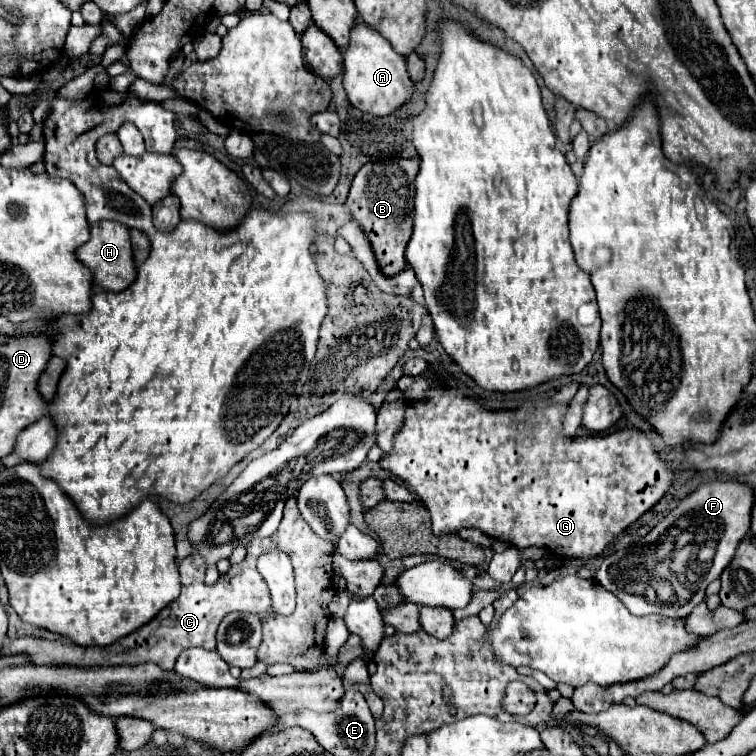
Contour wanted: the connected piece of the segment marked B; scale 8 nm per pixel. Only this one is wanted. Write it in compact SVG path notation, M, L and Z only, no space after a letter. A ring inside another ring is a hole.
M397 159L397 161L385 161L385 163L367 163L359 169L359 173L353 179L349 197L347 197L347 209L351 211L353 219L365 229L369 243L373 245L373 253L377 257L377 265L381 273L387 277L393 277L401 273L401 269L407 265L405 261L405 247L413 235L413 187L411 181L415 181L419 169L419 159Z

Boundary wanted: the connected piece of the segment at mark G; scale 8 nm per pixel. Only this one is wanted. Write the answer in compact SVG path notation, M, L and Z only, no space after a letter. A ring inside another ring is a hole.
M439 387L435 389L435 393L425 399L425 401L413 401L407 405L407 413L405 413L405 423L401 427L401 431L395 435L395 449L391 455L385 455L385 459L381 459L381 467L391 471L395 477L403 479L409 489L423 501L423 505L427 507L427 511L431 513L431 521L433 521L433 533L459 533L463 527L475 527L481 529L483 533L487 533L493 539L499 539L507 545L519 547L519 549L527 549L531 545L537 547L545 547L549 551L553 551L555 555L561 555L565 559L577 561L577 563L589 563L593 559L597 559L603 549L607 547L609 541L613 541L619 533L623 533L625 527L629 527L633 521L637 521L643 513L647 513L663 495L665 491L673 485L675 479L675 469L665 463L651 447L651 441L635 431L635 429L623 429L623 431L615 431L607 437L587 437L587 439L569 439L561 435L561 417L565 413L567 405L551 405L547 401L535 403L533 407L521 407L519 411L499 411L499 413L491 413L485 411L475 399L467 399L463 397L457 389L451 387ZM557 445L563 447L563 451L567 451L565 455L557 455Z

